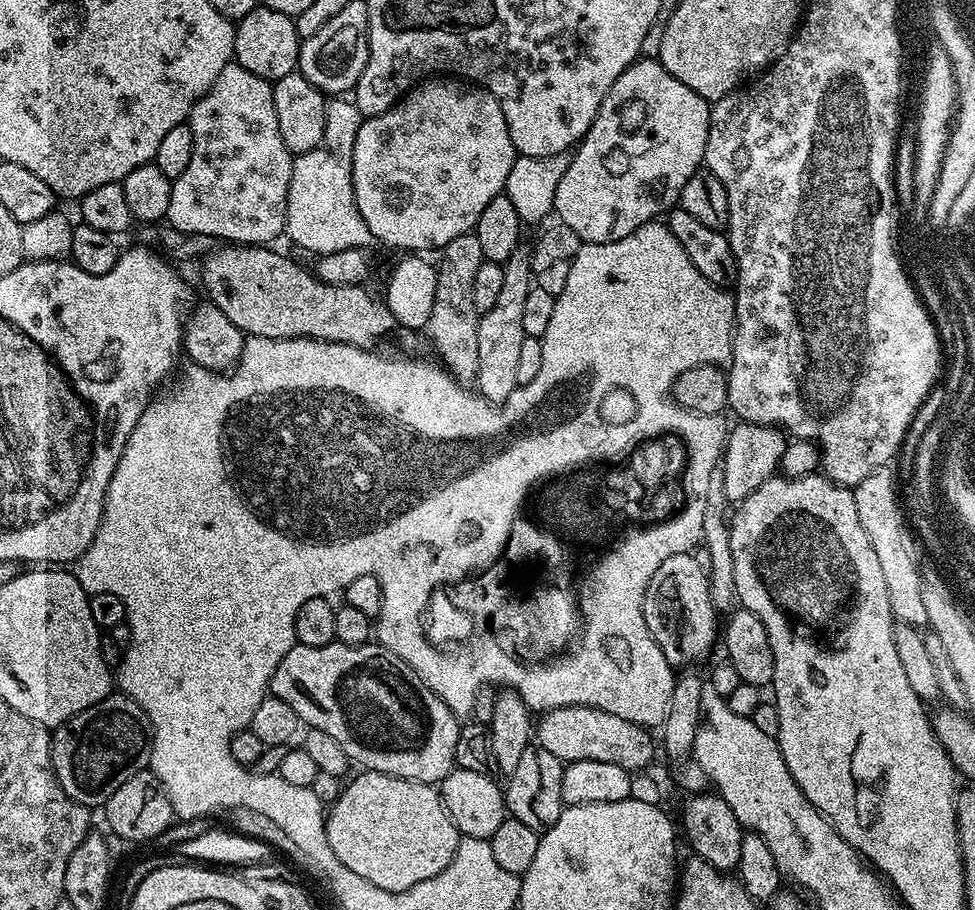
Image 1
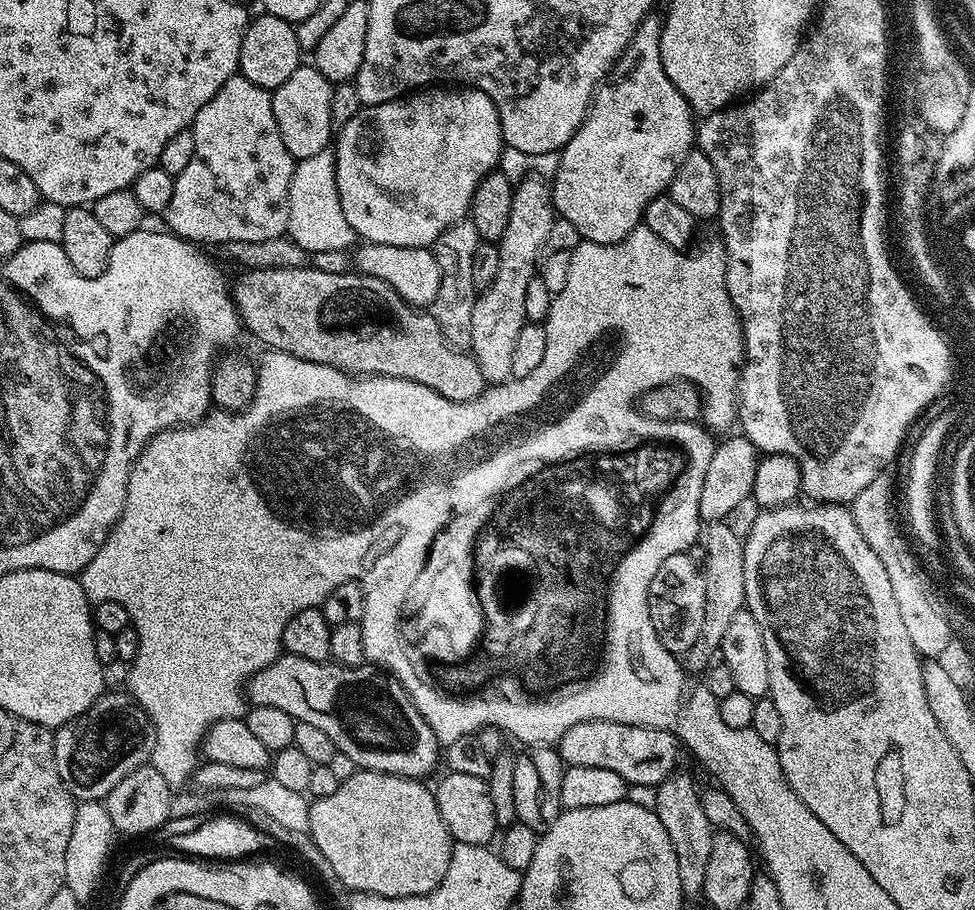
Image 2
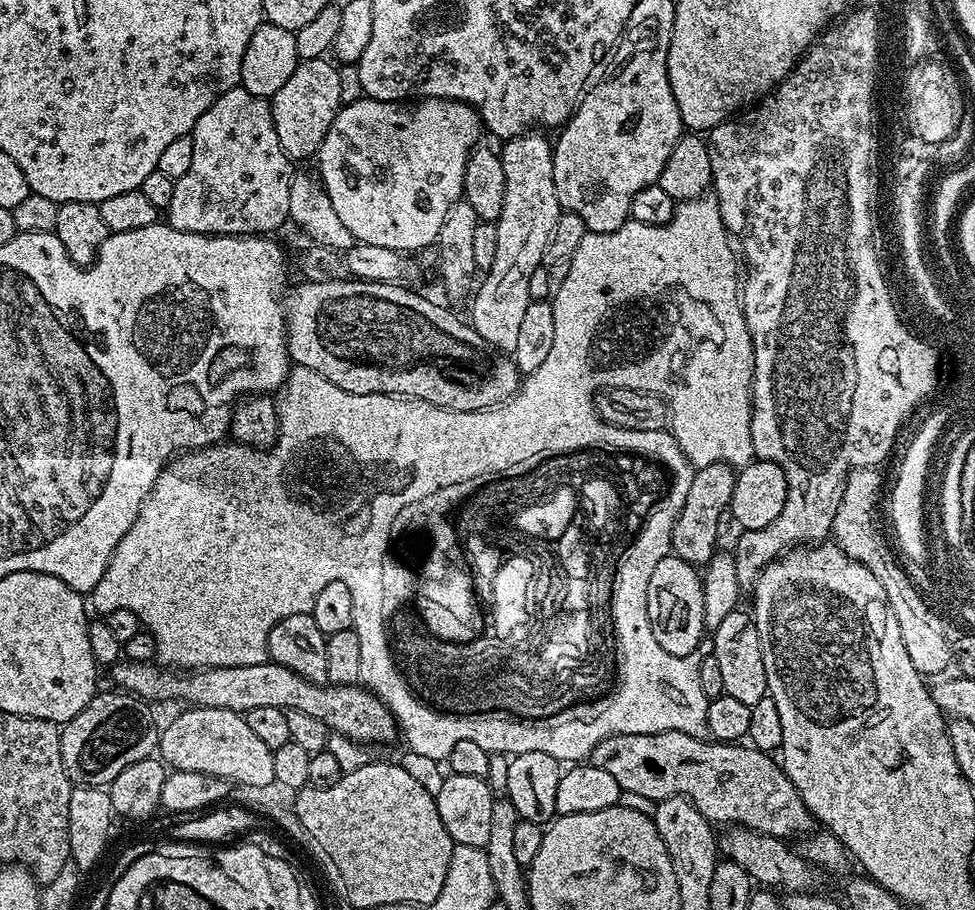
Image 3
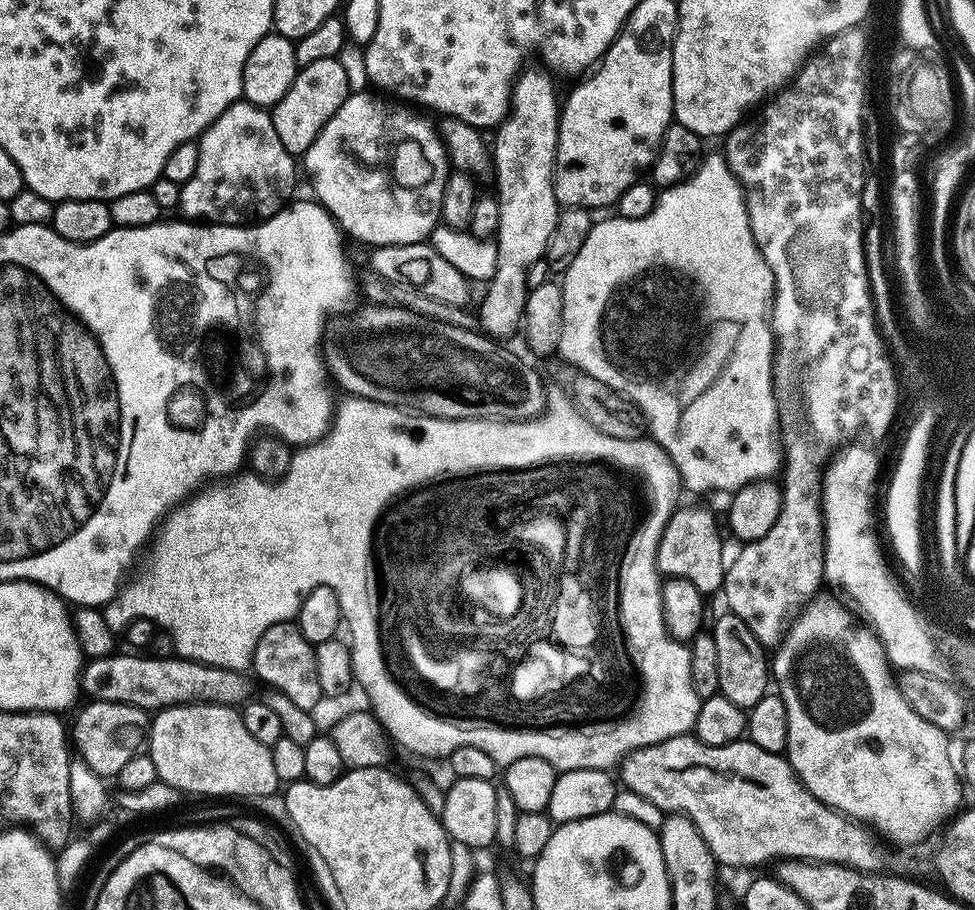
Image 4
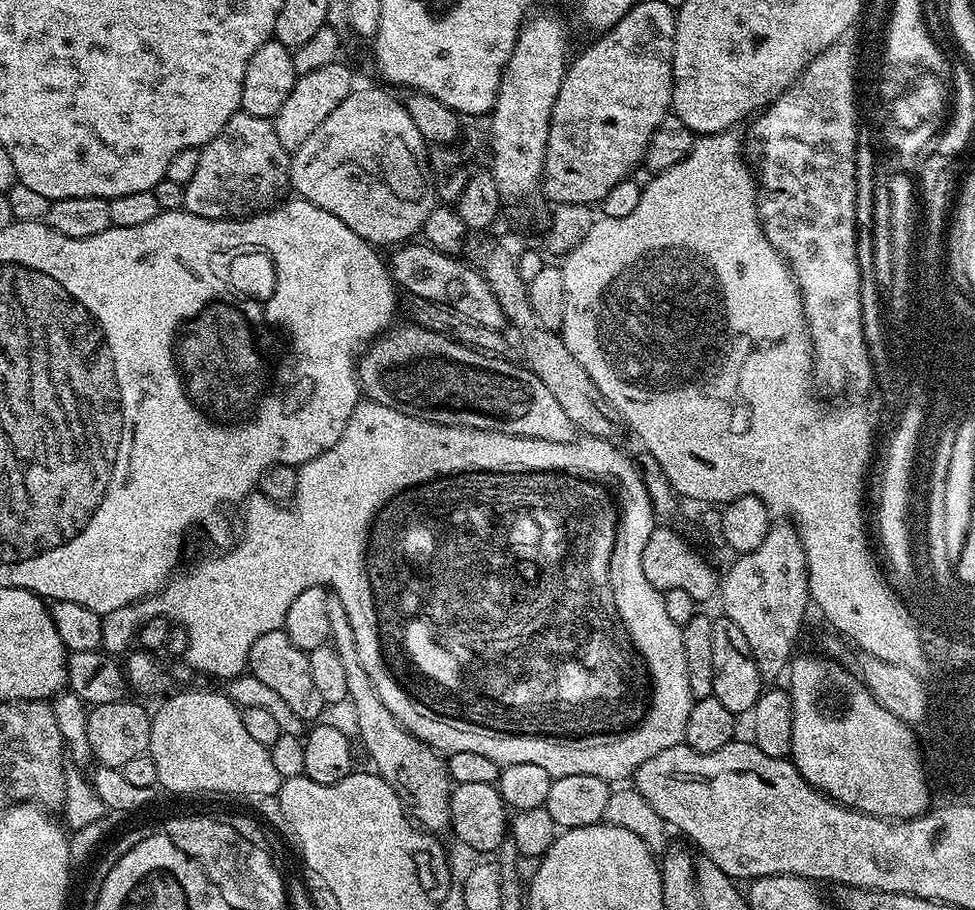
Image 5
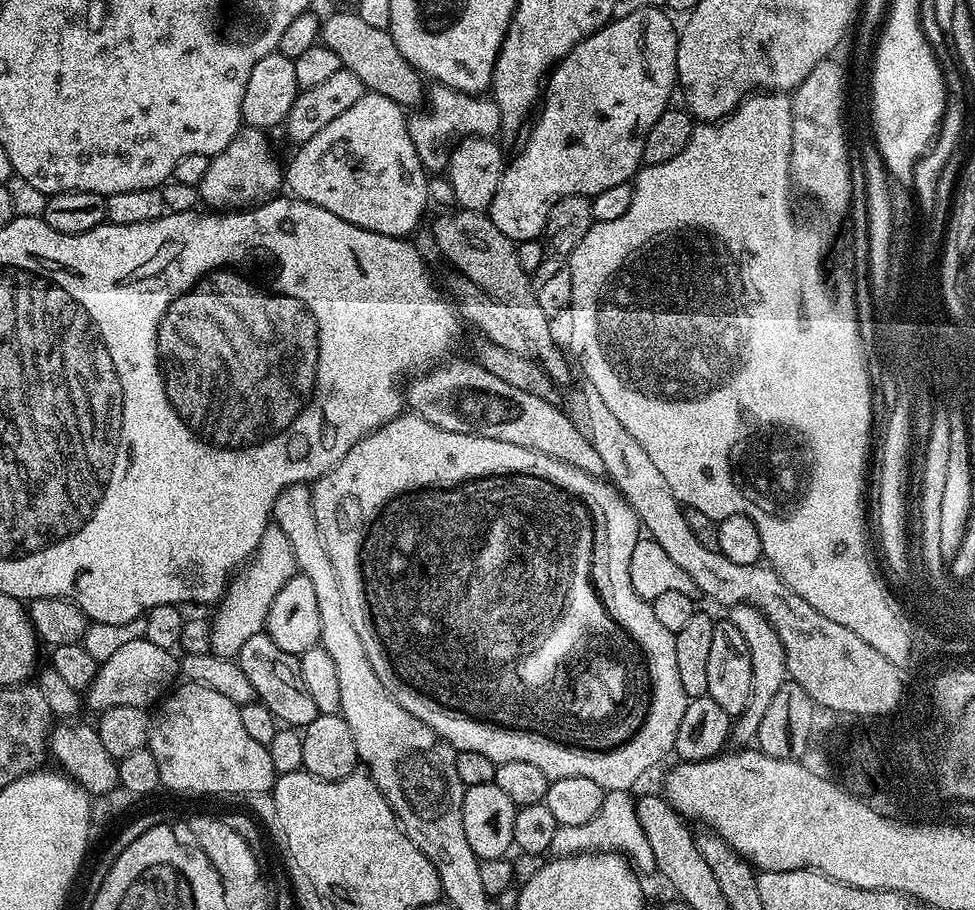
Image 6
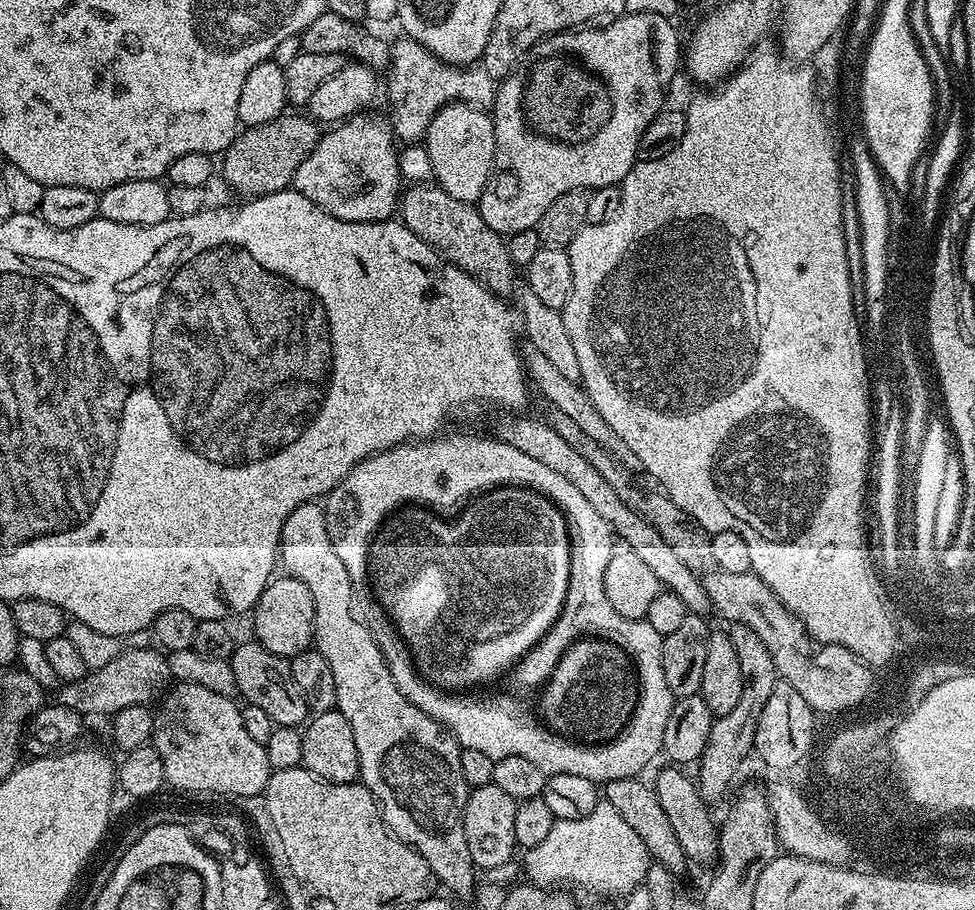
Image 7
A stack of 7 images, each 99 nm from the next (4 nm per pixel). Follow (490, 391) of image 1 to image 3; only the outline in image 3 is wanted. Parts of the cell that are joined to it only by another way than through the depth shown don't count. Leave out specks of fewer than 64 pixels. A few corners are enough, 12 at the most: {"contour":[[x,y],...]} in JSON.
{"contour":[[553,145],[499,149],[506,198],[470,323],[505,354],[562,211]]}

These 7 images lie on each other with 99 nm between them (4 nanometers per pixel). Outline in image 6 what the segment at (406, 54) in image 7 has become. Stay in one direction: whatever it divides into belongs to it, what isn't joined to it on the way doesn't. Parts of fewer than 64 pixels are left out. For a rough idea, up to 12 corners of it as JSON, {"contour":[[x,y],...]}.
{"contour":[[437,83],[408,116],[429,173],[443,173],[465,138],[501,131],[491,95]]}

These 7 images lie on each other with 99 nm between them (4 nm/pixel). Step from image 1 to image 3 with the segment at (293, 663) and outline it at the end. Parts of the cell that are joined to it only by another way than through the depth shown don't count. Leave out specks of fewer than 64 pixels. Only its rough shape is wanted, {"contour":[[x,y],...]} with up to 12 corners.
{"contour":[[120,662],[141,701],[246,713],[302,710],[360,744],[398,732],[388,707],[351,684],[310,684],[271,662],[173,670]]}

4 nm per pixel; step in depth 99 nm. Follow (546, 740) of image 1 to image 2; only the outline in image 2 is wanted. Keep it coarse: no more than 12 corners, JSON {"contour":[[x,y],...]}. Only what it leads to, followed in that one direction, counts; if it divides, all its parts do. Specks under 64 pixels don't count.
{"contour":[[578,722],[558,741],[567,767],[655,786],[677,771],[677,733]]}

